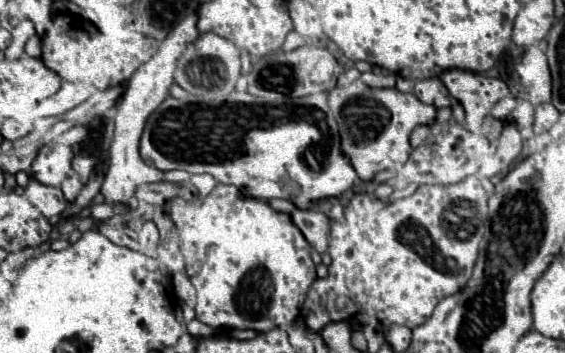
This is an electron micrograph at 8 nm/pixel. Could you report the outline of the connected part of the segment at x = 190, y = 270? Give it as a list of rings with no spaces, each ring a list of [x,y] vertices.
[[[216,183],[216,187],[196,203],[168,201],[164,205],[164,211],[176,225],[180,237],[180,248],[178,245],[180,255],[172,255],[168,249],[160,245],[159,260],[170,273],[182,271],[186,261],[186,273],[198,293],[196,303],[198,321],[210,327],[256,329],[258,333],[266,333],[274,327],[290,325],[294,317],[298,317],[306,293],[316,279],[316,269],[310,257],[312,247],[302,235],[302,231],[294,225],[288,213],[274,211],[268,205],[268,201],[248,197],[240,187],[222,183]]]

